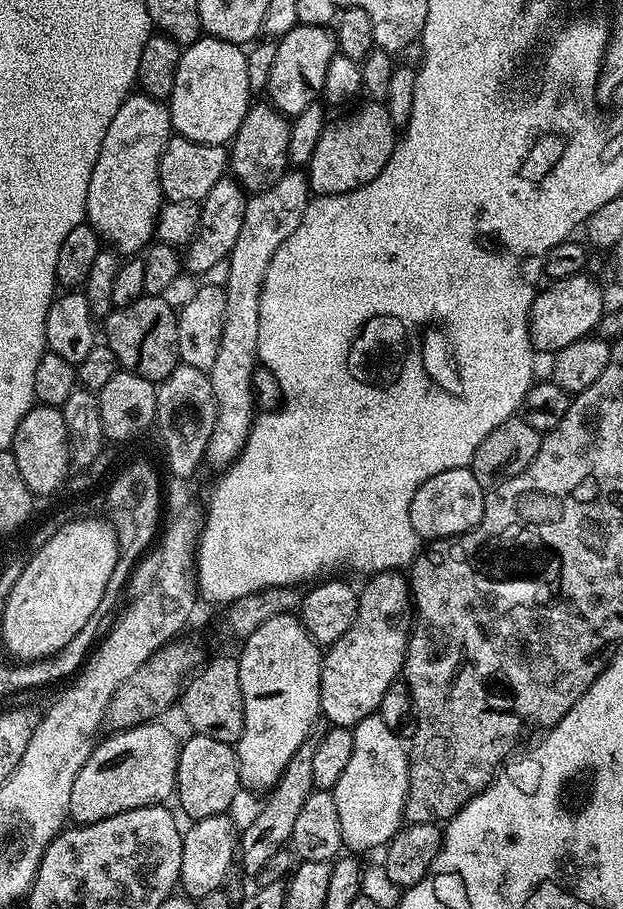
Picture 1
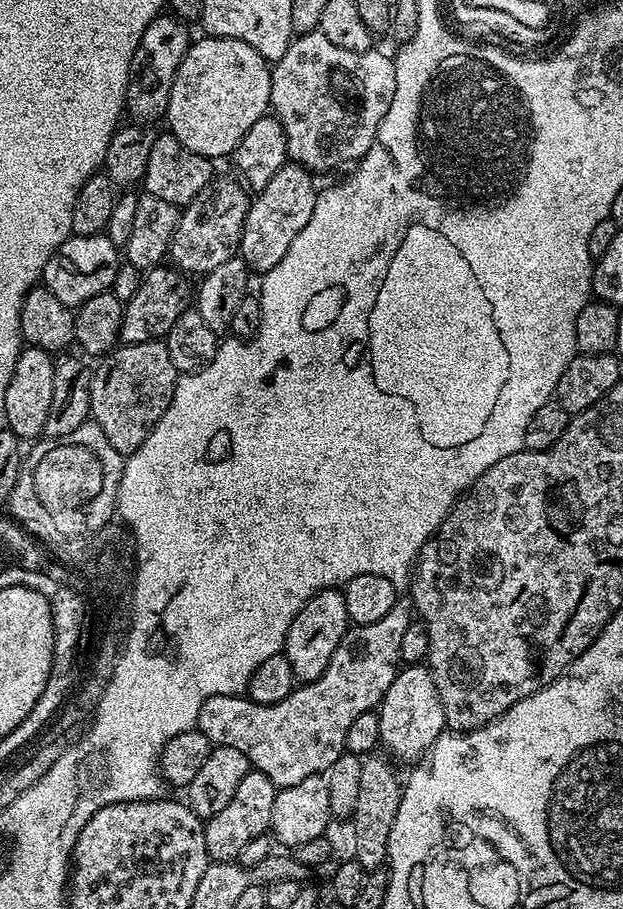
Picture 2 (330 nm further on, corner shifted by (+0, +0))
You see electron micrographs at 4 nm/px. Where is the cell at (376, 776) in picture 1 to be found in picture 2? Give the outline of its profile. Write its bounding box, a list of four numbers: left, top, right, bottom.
[378,664,446,761]

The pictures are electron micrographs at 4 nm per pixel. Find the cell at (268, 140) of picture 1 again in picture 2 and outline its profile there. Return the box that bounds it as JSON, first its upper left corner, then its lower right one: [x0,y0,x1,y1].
[171,175,249,278]

